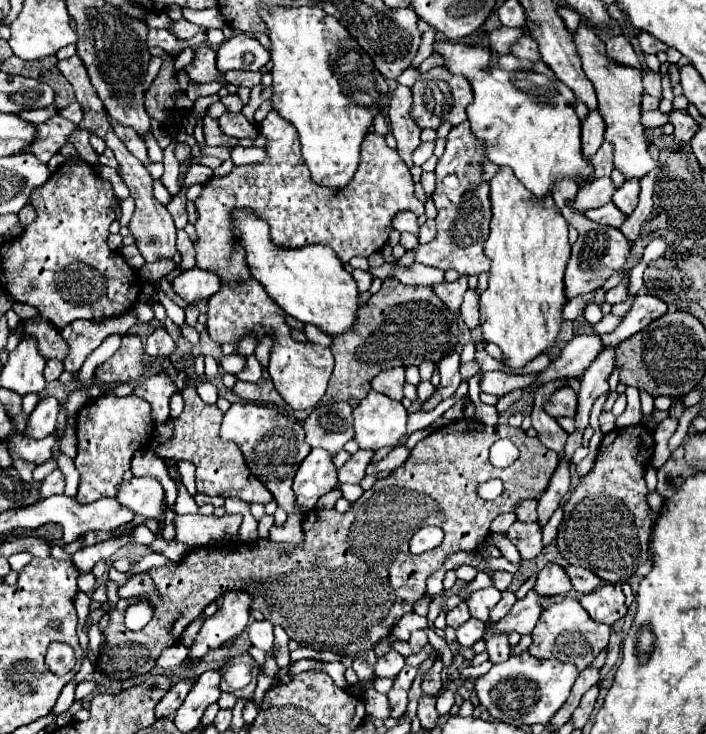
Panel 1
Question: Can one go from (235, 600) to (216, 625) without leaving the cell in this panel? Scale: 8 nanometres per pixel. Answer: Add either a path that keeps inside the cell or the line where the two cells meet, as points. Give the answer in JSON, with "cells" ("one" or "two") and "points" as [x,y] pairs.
{"cells":"one","points":[[229,613]]}

